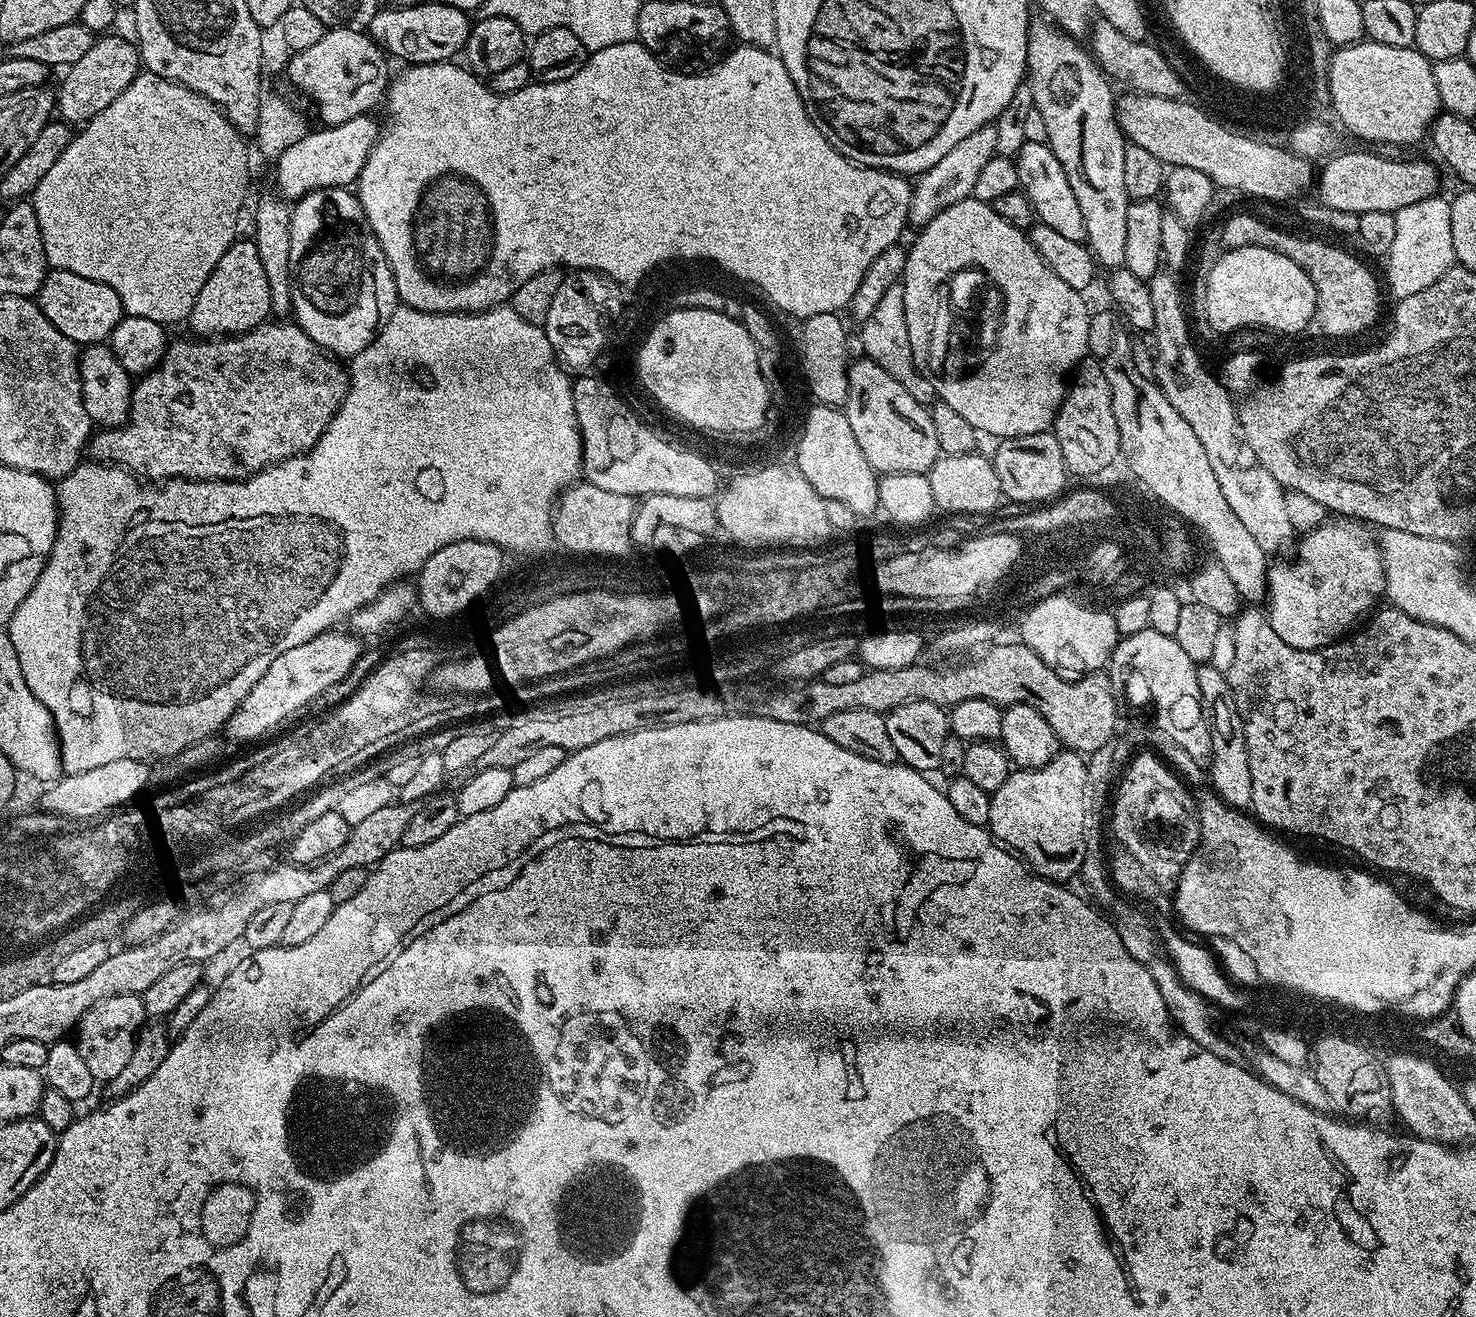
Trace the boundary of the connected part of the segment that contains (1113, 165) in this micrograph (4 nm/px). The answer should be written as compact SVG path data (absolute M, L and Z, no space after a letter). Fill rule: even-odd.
M1033 19L1028 25L1026 82L1034 94L1032 106L1038 110L1038 114L1042 114L1042 122L1046 122L1047 145L1052 148L1058 162L1062 162L1062 170L1066 170L1066 178L1070 178L1074 198L1078 198L1078 206L1086 222L1088 249L1101 269L1120 270L1124 268L1126 258L1126 210L1130 197L1126 182L1122 182L1122 154L1126 137L1116 121L1118 100L1115 95L1112 97L1113 85L1109 77L1104 75L1103 68L1090 55L1089 49L1082 48L1079 39L1067 36L1051 20L1039 19Z

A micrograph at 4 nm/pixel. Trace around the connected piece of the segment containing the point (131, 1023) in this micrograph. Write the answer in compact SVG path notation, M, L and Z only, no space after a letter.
M140 996L106 998L82 1017L74 1032L74 1043L96 1081L113 1080L126 1067L126 1061L130 1059L130 1054L134 1054L136 1038L145 1023L144 1002Z

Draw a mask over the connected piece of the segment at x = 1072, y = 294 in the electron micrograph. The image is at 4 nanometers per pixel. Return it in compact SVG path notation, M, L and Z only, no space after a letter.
M969 198L963 200L962 202L954 202L954 206L950 206L949 208L944 208L940 211L940 213L936 216L935 220L940 223L940 279L945 279L947 276L952 276L958 270L962 270L963 268L969 268L970 266L976 266L981 268L984 271L985 276L988 277L989 280L992 281L993 285L998 289L1000 288L1000 292L1004 295L1004 312L1002 308L1002 315L999 317L998 320L998 329L1000 328L1000 333L996 336L996 345L992 348L992 353L989 354L985 360L981 359L979 361L978 367L976 369L976 373L972 376L972 380L964 380L964 384L944 384L940 387L936 392L935 395L939 397L941 400L945 400L945 402L953 408L953 410L958 410L958 414L962 414L962 418L966 418L966 422L970 422L970 426L974 426L976 428L977 433L983 434L984 432L988 436L996 436L995 438L1005 438L1011 436L1020 436L1020 435L1028 435L1028 434L1038 434L1039 432L1046 432L1049 431L1056 423L1056 411L1060 409L1060 403L1064 401L1064 394L1066 391L1066 377L1079 365L1080 361L1085 359L1089 355L1090 349L1088 346L1088 318L1090 315L1090 308L1087 308L1084 305L1084 296L1081 293L1074 291L1073 288L1070 286L1066 286L1066 282L1062 282L1062 278L1058 278L1058 274L1054 274L1050 269L1044 265L1044 259L1036 252L1036 248L1032 245L1032 241L1030 239L1029 233L1025 231L1023 228L1015 228L1014 226L1010 226L1010 222L1005 222L1003 218L998 218L998 214L995 210L992 209L991 203L985 202L983 199L980 198Z

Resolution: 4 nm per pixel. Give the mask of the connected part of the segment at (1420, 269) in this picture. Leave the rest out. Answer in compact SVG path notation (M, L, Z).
M1437 194L1430 198L1423 200L1422 202L1414 202L1414 206L1406 206L1400 208L1394 215L1396 217L1396 225L1394 226L1394 242L1390 246L1388 255L1386 257L1386 263L1388 263L1388 284L1386 280L1386 288L1393 292L1393 297L1396 300L1402 298L1410 298L1410 294L1418 294L1418 290L1426 290L1426 286L1434 286L1434 282L1438 282L1438 278L1442 278L1442 274L1446 274L1446 270L1450 270L1457 263L1456 255L1454 254L1454 242L1450 238L1450 210L1452 209L1451 203L1446 199L1443 200L1443 195Z

